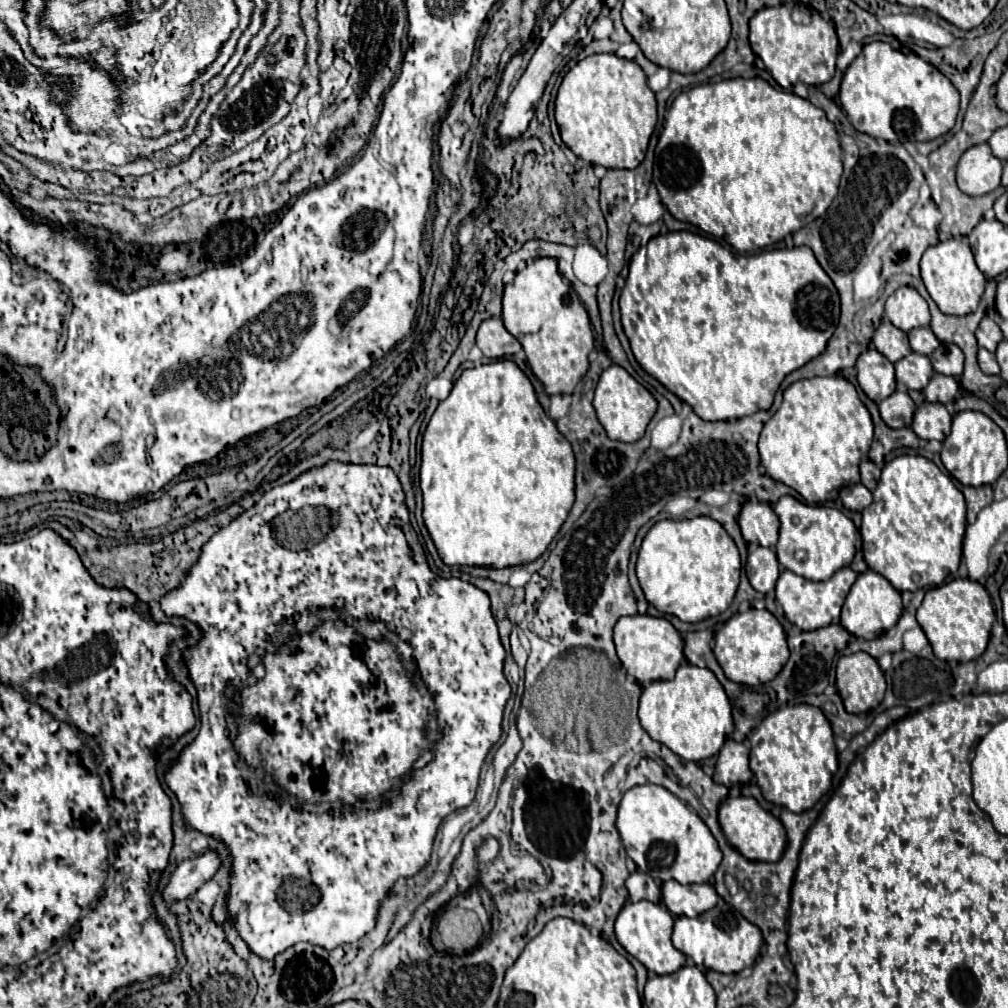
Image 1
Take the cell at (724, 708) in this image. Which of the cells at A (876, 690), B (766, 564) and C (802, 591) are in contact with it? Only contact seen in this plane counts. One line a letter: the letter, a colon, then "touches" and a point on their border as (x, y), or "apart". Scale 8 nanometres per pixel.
A: apart
B: apart
C: apart

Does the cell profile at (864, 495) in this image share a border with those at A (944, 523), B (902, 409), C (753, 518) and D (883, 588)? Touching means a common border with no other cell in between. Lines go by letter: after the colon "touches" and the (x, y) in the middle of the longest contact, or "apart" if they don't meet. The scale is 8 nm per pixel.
A: touches (870, 503)
B: apart
C: apart
D: apart

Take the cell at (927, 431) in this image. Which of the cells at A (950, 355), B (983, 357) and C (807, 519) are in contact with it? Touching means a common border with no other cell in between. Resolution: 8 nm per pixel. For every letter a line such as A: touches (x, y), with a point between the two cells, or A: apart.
A: apart
B: apart
C: apart

